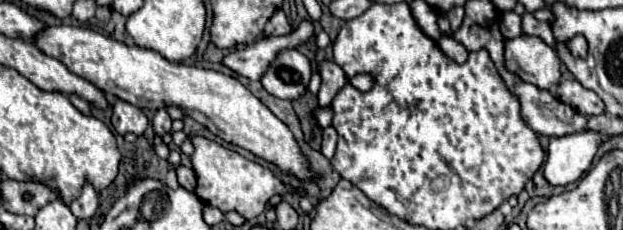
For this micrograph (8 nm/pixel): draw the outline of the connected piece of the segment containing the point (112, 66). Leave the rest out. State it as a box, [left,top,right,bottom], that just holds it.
[35,26,315,178]

